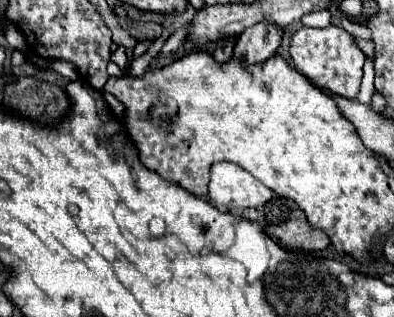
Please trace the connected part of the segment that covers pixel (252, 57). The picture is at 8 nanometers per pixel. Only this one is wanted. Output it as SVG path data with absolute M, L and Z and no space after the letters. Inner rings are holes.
M254 25L246 29L238 39L234 47L234 57L242 61L244 65L250 63L262 63L268 61L272 55L276 55L276 49L280 47L284 31L274 25Z

